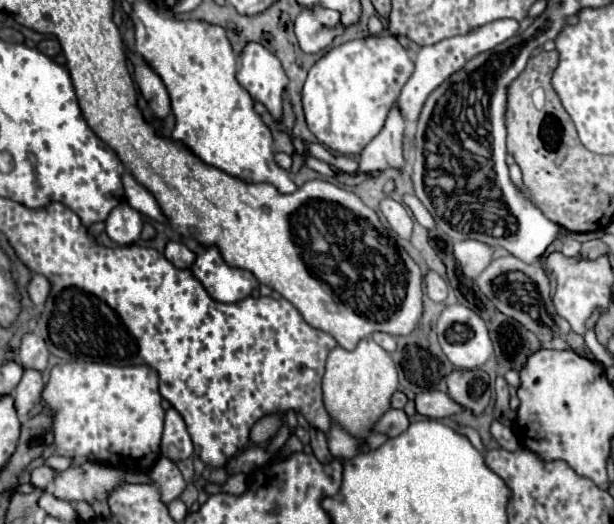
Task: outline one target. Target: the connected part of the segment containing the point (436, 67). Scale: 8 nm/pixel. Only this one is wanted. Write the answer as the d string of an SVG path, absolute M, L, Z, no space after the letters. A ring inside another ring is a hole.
M499 19L495 23L489 23L487 27L479 27L467 35L457 35L451 39L443 39L435 45L429 47L421 47L421 51L415 57L415 71L411 75L411 79L405 83L401 95L399 95L399 111L403 115L403 119L407 121L417 121L419 113L423 109L423 103L427 101L427 97L431 95L431 91L435 91L449 75L453 75L455 71L459 71L463 67L463 63L483 51L489 51L493 47L497 47L499 43L507 41L511 35L515 35L519 29L519 23L515 19Z

